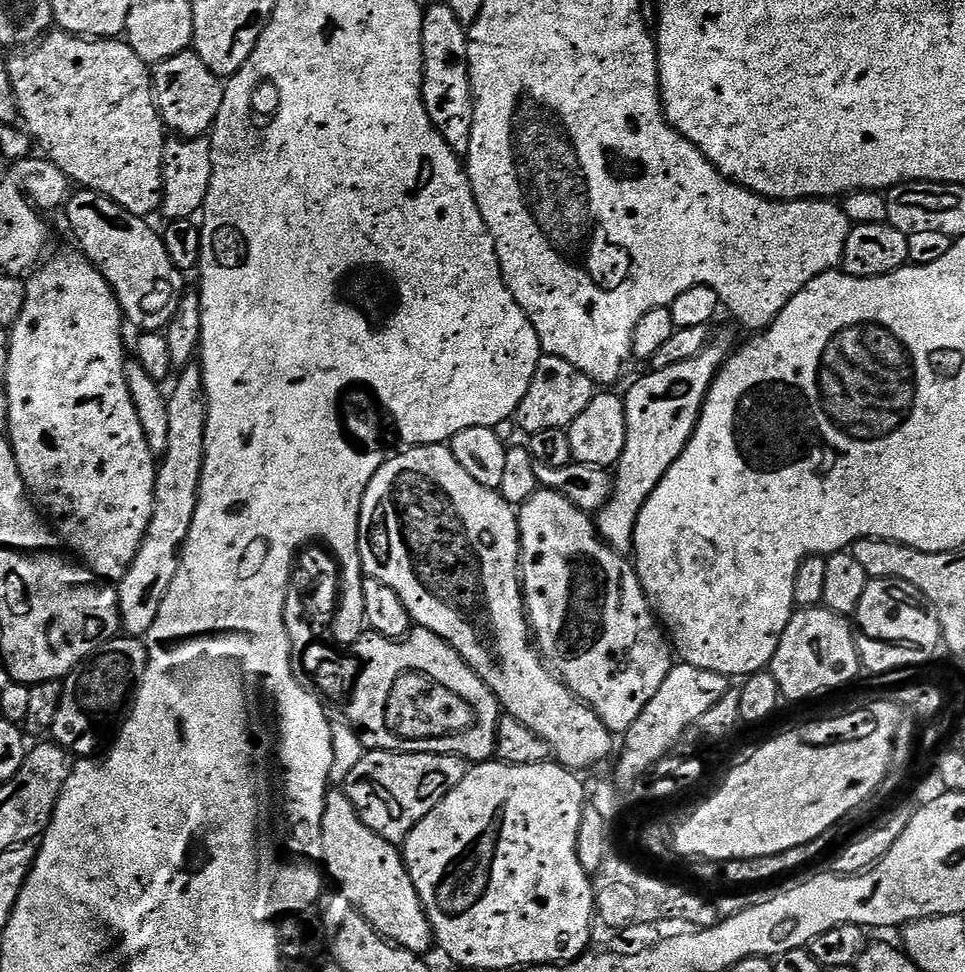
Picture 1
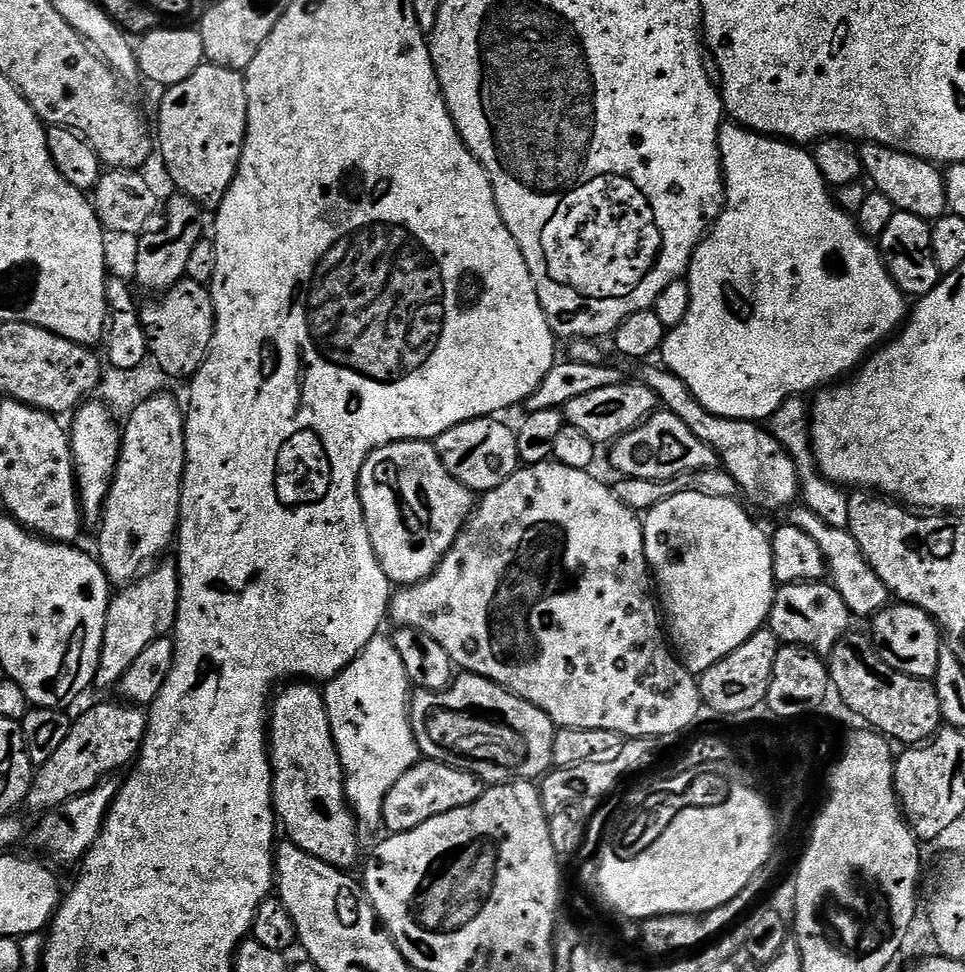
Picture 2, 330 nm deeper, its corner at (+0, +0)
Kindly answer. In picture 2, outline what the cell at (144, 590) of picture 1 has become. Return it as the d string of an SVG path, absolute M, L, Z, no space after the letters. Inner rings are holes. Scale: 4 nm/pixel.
M175 563L159 564L148 570L153 572L145 571L135 582L121 587L117 591L120 593L117 596L115 593L108 601L104 645L94 681L97 689L113 689L126 670L134 666L134 658L138 658L138 654L142 654L150 642L169 635L176 627L176 611L180 605L180 574Z

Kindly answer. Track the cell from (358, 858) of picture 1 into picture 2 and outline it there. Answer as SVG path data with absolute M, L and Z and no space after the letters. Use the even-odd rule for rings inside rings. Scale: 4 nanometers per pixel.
M288 682L275 693L274 699L270 704L270 715L268 718L268 742L270 745L270 755L272 757L272 807L275 808L279 823L282 825L283 835L285 832L285 834L288 835L285 837L287 837L291 843L297 844L306 854L310 854L314 858L318 858L322 862L326 862L335 868L352 870L352 867L356 864L356 859L360 856L360 840L356 837L358 821L349 805L348 795L344 792L344 767L342 766L340 755L336 749L336 743L332 737L332 727L330 726L330 718L326 710L324 693L315 683Z

